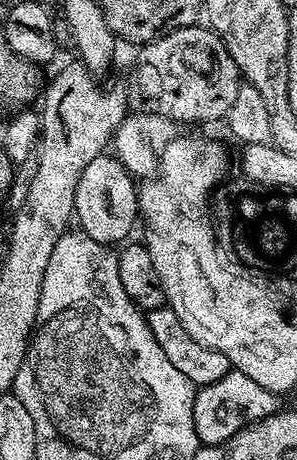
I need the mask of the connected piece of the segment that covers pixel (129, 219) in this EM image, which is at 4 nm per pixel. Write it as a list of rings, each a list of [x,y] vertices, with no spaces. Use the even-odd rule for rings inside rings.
[[[114,154],[98,155],[93,157],[93,161],[89,161],[89,165],[85,165],[81,181],[77,181],[74,218],[77,220],[78,230],[93,237],[93,241],[108,245],[119,242],[122,244],[128,238],[126,235],[137,227],[137,220],[140,218],[137,183]]]

